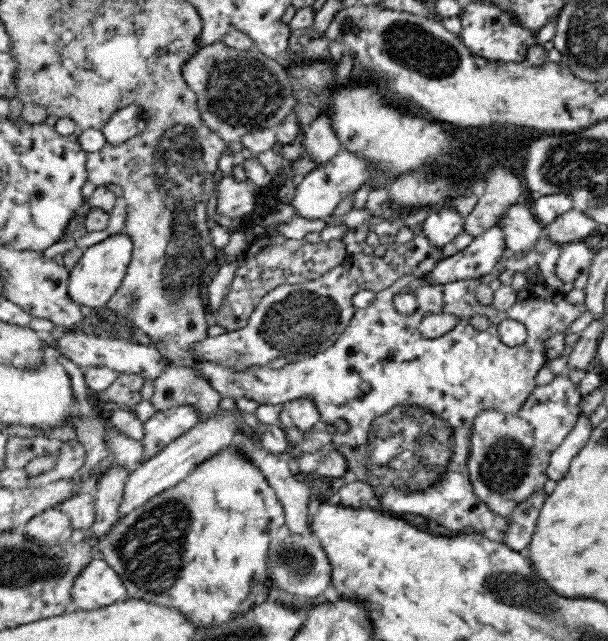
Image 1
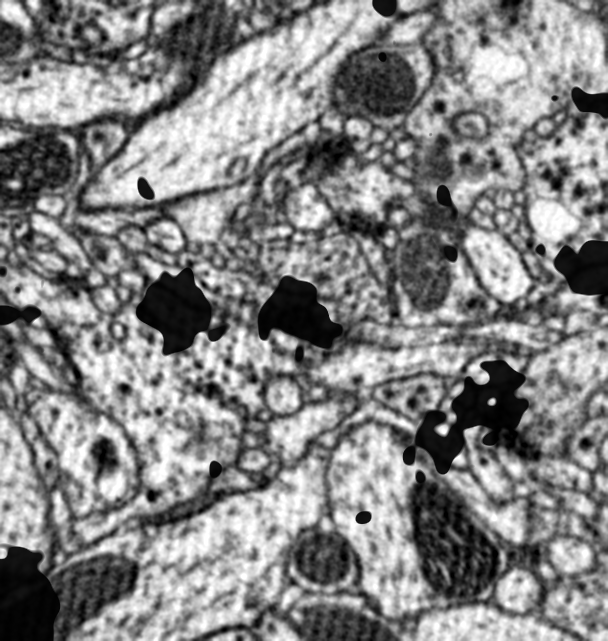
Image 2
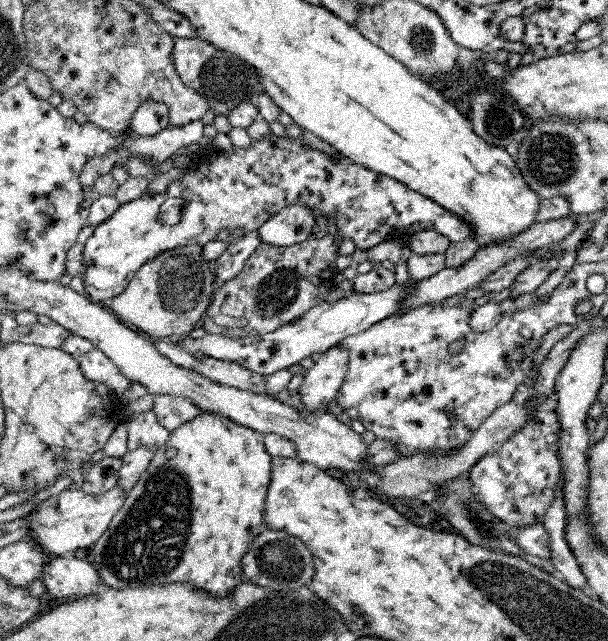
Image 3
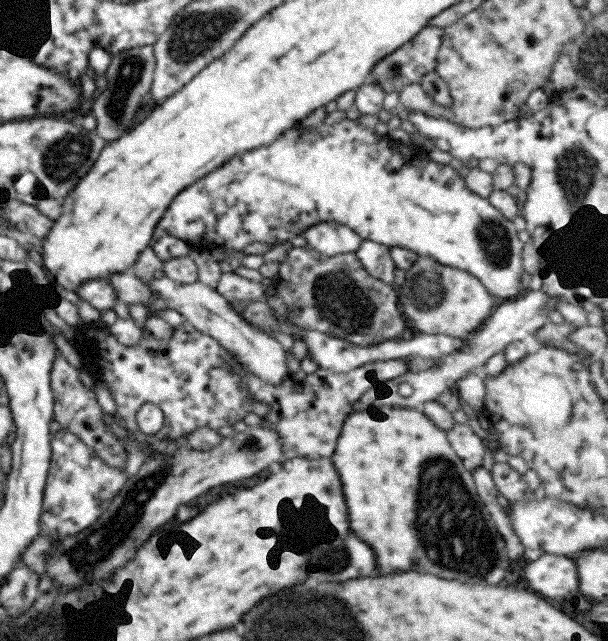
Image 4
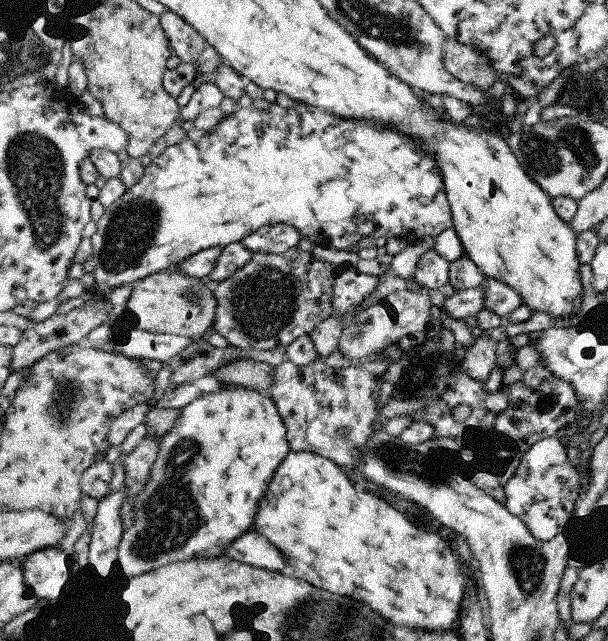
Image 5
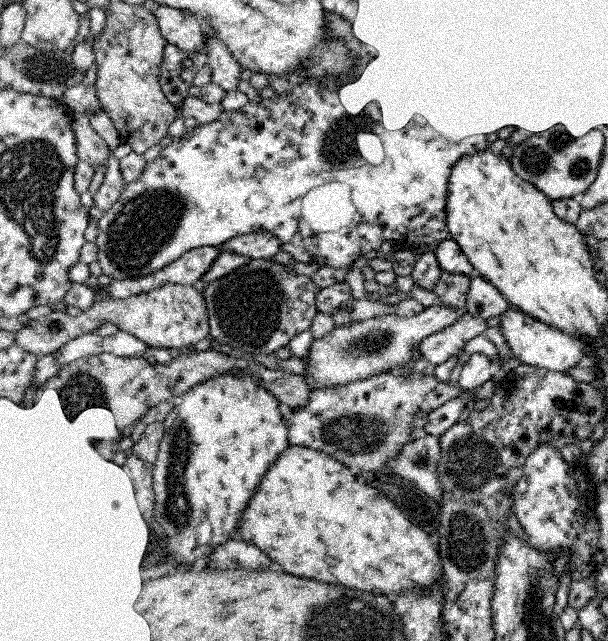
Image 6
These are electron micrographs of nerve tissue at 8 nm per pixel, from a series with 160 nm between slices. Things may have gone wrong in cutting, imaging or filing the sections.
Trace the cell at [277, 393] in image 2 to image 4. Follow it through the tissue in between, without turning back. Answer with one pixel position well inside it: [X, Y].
[204, 309]

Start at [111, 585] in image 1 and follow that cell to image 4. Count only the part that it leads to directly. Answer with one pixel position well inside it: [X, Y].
[554, 578]

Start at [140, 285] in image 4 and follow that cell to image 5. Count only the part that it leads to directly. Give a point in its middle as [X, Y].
[463, 305]

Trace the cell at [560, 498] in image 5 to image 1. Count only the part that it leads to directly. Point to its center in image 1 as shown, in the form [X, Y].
[510, 459]

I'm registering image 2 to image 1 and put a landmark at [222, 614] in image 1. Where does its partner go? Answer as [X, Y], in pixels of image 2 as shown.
[389, 623]

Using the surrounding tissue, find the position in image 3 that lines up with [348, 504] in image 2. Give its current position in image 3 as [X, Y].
[255, 505]

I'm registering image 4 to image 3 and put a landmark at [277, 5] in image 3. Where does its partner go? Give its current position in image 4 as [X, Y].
[330, 5]

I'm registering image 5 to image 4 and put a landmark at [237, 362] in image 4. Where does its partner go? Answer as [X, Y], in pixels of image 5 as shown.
[370, 358]

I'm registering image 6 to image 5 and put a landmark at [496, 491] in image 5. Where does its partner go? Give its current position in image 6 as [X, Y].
[494, 486]

